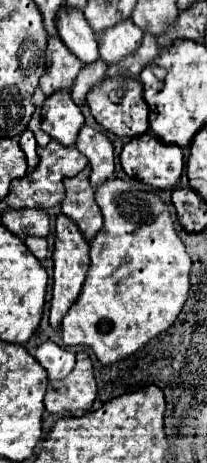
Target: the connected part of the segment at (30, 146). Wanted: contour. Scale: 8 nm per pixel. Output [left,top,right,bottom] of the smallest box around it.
[19,130,39,170]

